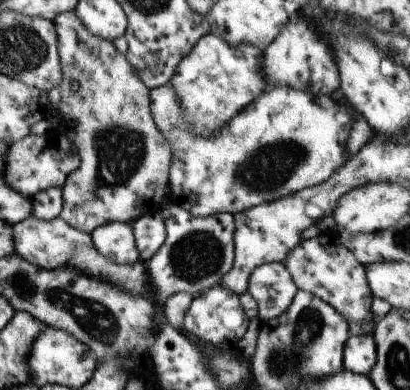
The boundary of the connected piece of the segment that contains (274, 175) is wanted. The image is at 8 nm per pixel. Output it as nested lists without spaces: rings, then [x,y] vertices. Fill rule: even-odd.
[[[169,83],[158,88],[153,88],[149,91],[151,115],[157,129],[162,133],[162,136],[166,139],[167,145],[171,150],[168,199],[172,201],[172,203],[177,204],[180,208],[183,208],[189,215],[195,217],[206,218],[210,215],[223,212],[230,213],[234,216],[239,212],[247,211],[259,204],[270,202],[285,197],[290,193],[297,193],[299,190],[304,190],[326,182],[347,161],[347,142],[360,115],[356,109],[349,105],[340,87],[335,90],[335,93],[337,96],[334,94],[314,94],[308,90],[293,89],[289,86],[270,87],[266,89],[265,93],[262,93],[260,97],[254,99],[254,102],[250,103],[239,115],[236,115],[231,121],[222,125],[220,130],[212,135],[207,135],[207,137],[201,137],[190,133],[185,117],[182,117],[181,112],[183,110],[179,105],[177,95]]]

